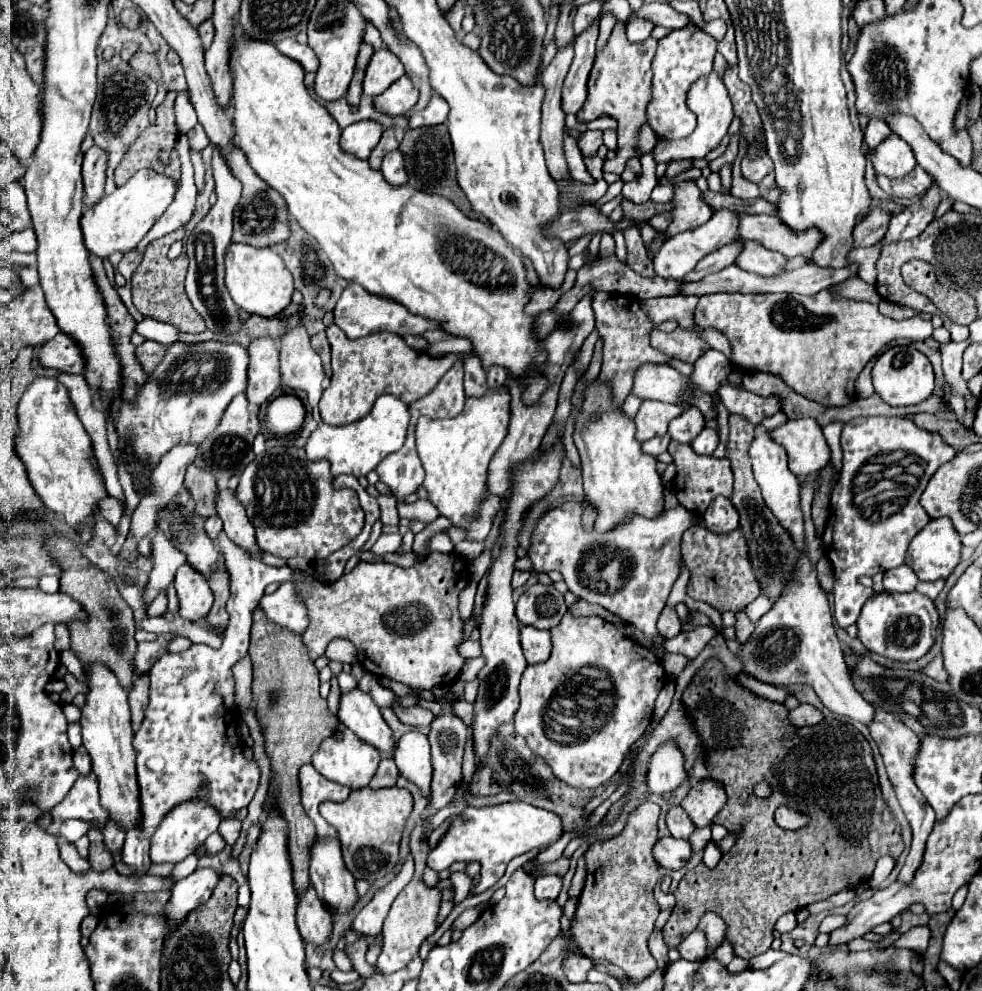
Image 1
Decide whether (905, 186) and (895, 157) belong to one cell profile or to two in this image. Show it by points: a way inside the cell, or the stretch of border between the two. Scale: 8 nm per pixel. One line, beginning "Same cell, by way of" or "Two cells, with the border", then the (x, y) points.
Two cells, with the border (875, 174), (880, 174), (890, 179), (899, 179), (900, 177), (908, 176), (908, 173), (911, 173), (912, 169), (915, 169), (917, 164)

